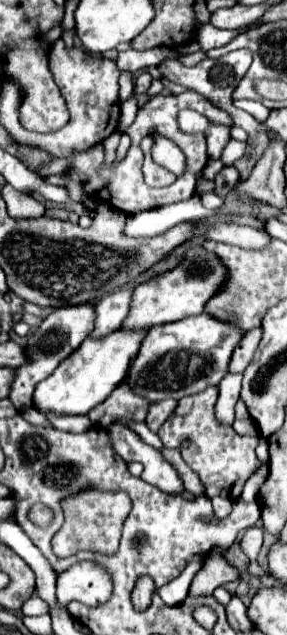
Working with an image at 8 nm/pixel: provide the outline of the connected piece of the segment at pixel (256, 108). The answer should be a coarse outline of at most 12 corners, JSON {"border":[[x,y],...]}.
{"border":[[234,101],[234,107],[264,123],[270,111],[260,101]]}

